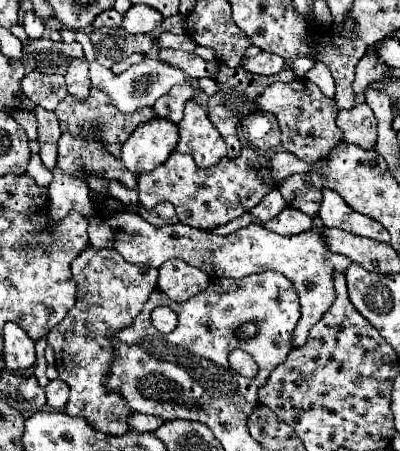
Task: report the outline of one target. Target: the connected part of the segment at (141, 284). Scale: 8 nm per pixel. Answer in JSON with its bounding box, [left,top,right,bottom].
[48,247,158,435]

